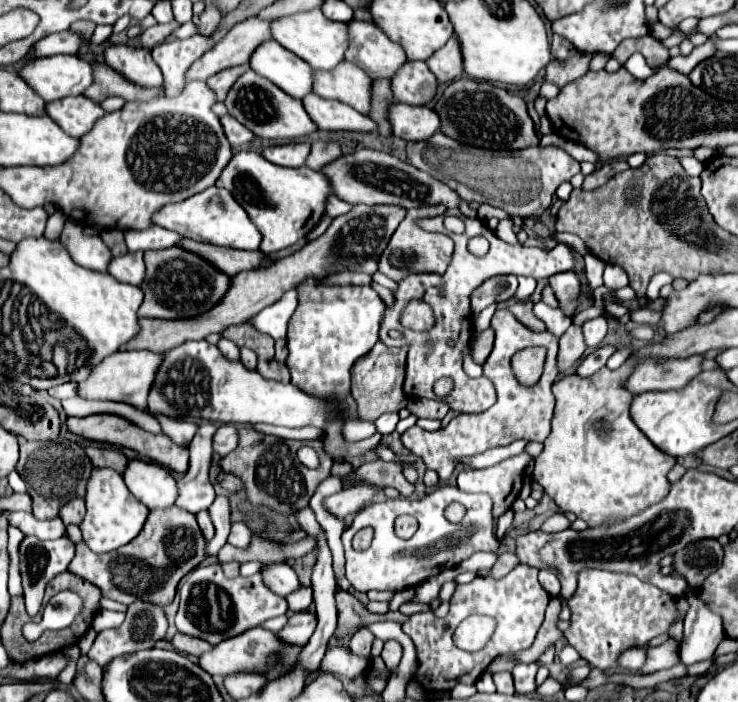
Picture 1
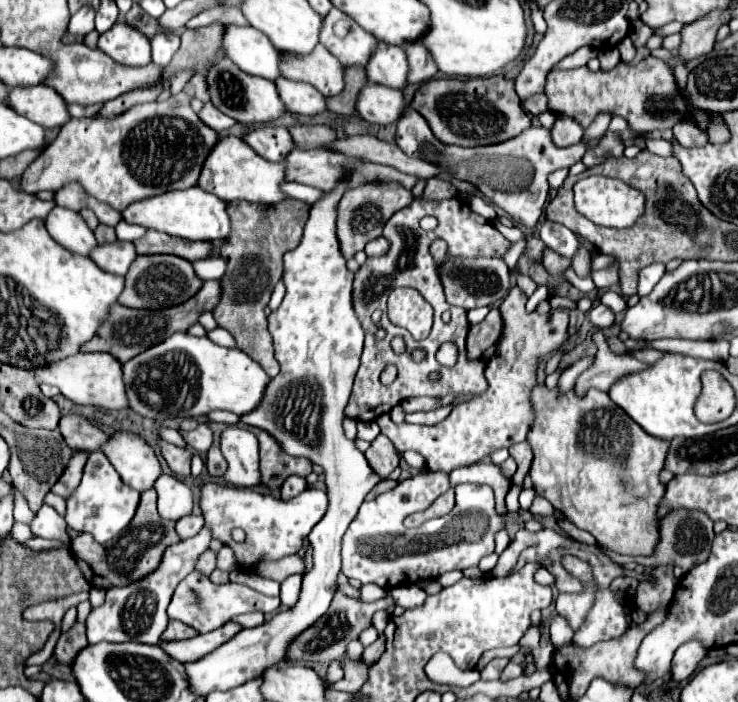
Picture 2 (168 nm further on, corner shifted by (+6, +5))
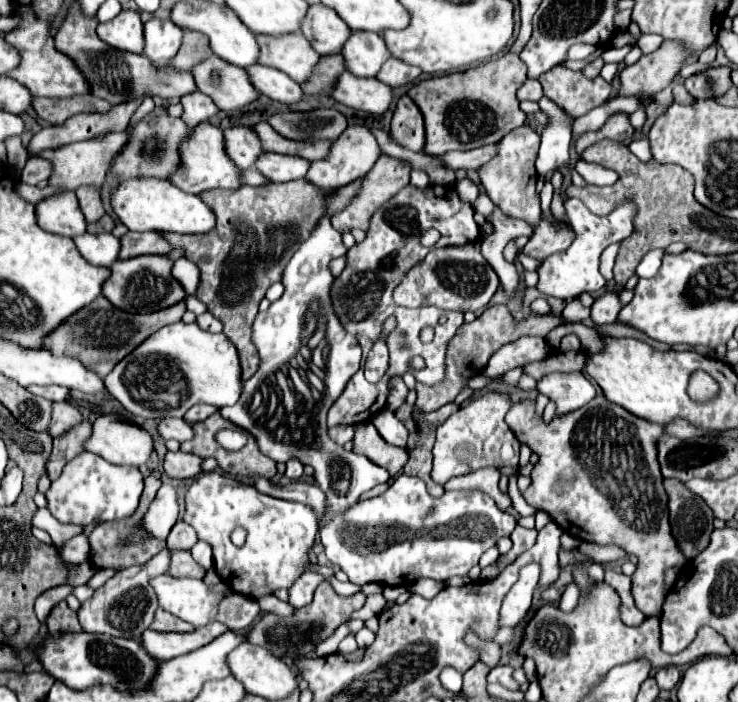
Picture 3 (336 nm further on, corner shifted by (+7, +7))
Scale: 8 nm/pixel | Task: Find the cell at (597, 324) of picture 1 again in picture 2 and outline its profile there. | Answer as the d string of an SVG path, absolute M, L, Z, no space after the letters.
M595 304L595 306L589 310L587 318L589 318L589 322L591 322L595 328L607 328L607 326L613 324L615 314L613 314L607 306L603 306L603 304Z

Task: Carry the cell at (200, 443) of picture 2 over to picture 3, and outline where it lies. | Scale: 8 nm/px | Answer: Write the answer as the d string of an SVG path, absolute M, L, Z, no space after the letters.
M162 418L160 424L158 424L158 434L164 440L172 438L172 440L178 440L178 442L186 442L186 440L194 438L192 426L182 418Z

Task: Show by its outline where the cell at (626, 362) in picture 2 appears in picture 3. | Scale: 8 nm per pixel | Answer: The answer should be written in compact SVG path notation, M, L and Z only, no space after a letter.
M552 372L538 380L536 390L556 404L556 416L574 412L592 400L592 380L584 372Z

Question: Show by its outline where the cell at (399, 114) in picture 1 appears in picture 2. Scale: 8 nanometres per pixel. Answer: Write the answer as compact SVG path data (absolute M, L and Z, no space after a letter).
M367 84L357 100L357 112L371 124L395 124L403 116L405 98L401 90Z

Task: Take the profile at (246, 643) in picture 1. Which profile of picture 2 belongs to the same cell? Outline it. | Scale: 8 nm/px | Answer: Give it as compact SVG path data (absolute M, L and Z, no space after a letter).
M227 622L227 626L221 626L219 630L213 630L207 634L197 634L195 638L189 638L189 640L161 642L161 646L171 658L187 664L187 662L195 662L195 660L211 654L221 644L229 642L239 630L243 630L243 628L237 622Z

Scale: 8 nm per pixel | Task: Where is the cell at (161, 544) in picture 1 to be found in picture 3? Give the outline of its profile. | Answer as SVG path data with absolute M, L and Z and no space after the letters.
M146 476L144 478L144 492L140 498L140 506L136 508L134 516L126 516L126 520L116 520L114 524L98 524L92 534L90 534L90 562L94 564L94 568L128 568L132 564L144 564L146 560L150 560L156 552L160 552L162 548L166 548L164 542L154 540L154 538L146 538L146 534L142 530L138 530L138 522L142 520L144 512L148 510L150 502L154 500L156 492L160 488L160 478L156 476Z

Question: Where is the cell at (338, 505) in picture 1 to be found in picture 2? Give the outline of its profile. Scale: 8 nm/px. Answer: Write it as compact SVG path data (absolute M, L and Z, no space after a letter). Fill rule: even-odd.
M203 484L201 510L205 516L205 526L211 528L213 538L219 538L223 544L233 548L241 570L251 570L257 566L257 562L279 560L287 554L295 554L301 548L303 538L327 512L327 492L319 488L307 488L297 498L283 502L275 500L273 496L259 494L251 488ZM235 528L241 528L247 534L245 542L235 542L231 538L231 532Z

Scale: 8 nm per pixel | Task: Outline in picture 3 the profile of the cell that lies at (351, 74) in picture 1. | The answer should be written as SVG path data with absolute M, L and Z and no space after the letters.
M300 32L290 36L256 36L256 40L260 48L258 62L282 70L298 84L310 78L320 58Z

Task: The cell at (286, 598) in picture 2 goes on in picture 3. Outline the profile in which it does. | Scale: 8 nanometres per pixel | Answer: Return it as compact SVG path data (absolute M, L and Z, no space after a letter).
M304 572L302 578L298 578L292 588L288 590L290 592L290 604L294 608L302 608L302 606L308 606L312 596L314 596L314 590L316 586L324 582L324 576L322 574L316 574L316 572Z

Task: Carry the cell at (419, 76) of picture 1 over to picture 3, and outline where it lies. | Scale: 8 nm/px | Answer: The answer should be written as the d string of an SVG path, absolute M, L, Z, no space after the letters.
M358 30L350 34L340 54L344 58L344 68L354 76L376 76L380 66L390 58L380 34Z

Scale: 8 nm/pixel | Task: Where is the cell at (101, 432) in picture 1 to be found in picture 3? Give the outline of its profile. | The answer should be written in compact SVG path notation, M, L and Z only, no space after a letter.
M168 452L164 460L164 472L178 480L198 476L202 472L202 458L186 452Z

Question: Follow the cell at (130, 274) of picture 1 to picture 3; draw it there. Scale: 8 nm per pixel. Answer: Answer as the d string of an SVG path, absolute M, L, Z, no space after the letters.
M84 232L82 236L74 236L72 240L74 240L78 252L82 254L82 258L94 266L112 266L112 262L118 260L120 240L112 234Z

